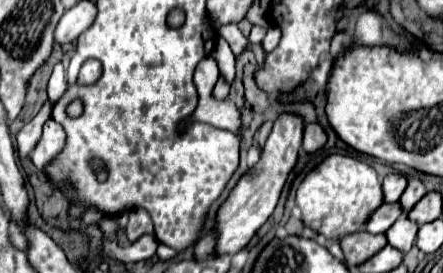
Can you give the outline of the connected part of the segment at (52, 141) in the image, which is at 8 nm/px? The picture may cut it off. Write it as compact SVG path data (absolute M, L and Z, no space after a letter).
M49 119L43 127L43 137L39 139L37 147L31 153L31 163L41 173L47 173L45 167L49 167L49 163L59 155L59 151L63 151L65 143L67 143L67 135L65 135L63 127L59 123L55 123L53 119Z

